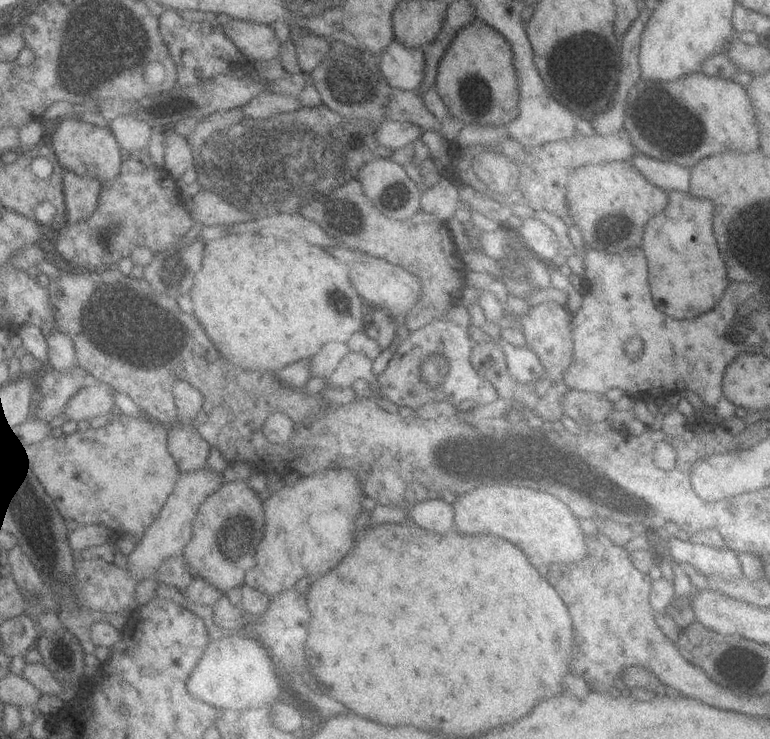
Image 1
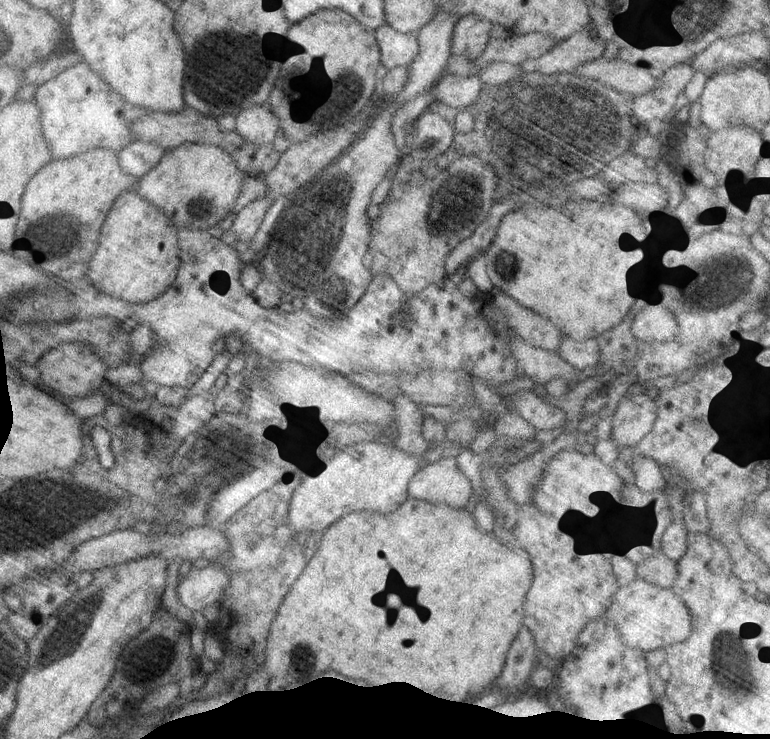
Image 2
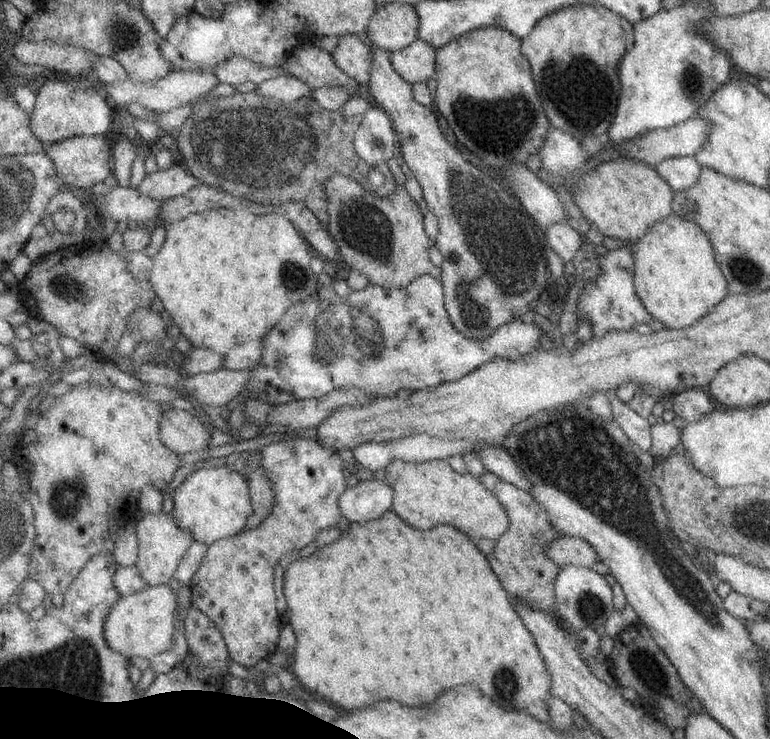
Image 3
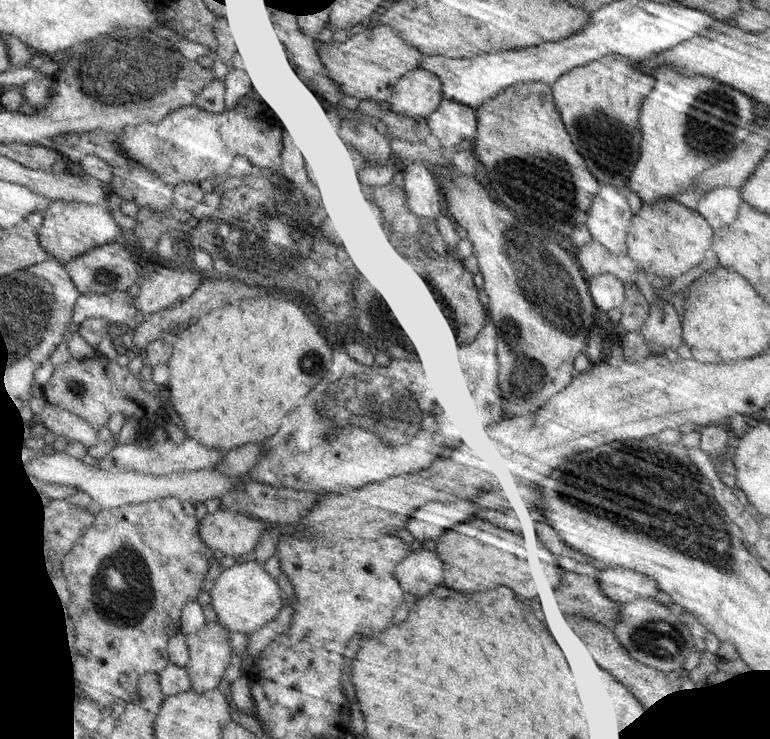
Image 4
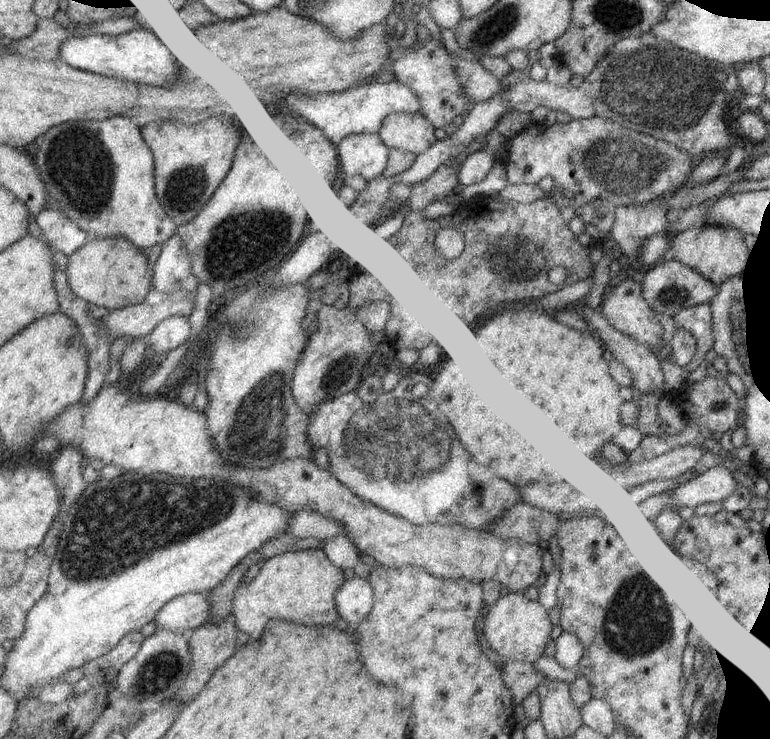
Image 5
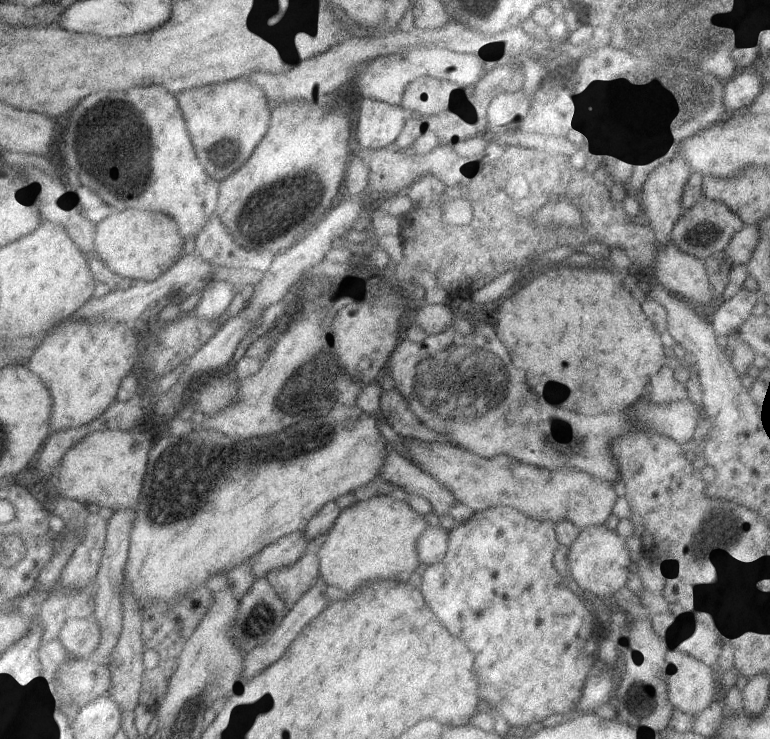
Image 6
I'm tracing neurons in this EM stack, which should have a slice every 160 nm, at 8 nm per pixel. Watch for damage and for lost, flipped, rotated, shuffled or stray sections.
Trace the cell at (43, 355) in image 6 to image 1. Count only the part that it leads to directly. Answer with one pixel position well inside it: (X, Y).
(688, 277)

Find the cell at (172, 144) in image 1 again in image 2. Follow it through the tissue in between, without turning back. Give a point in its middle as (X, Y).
(657, 104)

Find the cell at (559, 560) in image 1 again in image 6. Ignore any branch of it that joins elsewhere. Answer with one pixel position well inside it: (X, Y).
(377, 538)

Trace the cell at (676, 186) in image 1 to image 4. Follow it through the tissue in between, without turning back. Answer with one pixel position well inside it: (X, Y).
(721, 207)

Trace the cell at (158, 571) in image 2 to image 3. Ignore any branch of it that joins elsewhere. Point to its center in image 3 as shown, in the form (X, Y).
(582, 474)

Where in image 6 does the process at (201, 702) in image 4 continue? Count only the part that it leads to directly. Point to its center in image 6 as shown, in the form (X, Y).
(691, 688)

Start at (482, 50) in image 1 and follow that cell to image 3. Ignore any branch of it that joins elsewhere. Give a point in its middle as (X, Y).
(485, 90)

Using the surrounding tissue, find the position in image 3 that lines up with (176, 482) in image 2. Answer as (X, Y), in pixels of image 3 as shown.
(630, 493)

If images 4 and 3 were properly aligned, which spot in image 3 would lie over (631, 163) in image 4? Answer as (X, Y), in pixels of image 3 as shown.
(599, 124)

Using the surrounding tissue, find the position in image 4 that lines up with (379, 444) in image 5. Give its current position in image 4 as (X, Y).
(379, 419)

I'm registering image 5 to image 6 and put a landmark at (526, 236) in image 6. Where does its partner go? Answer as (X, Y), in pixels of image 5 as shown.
(498, 287)

